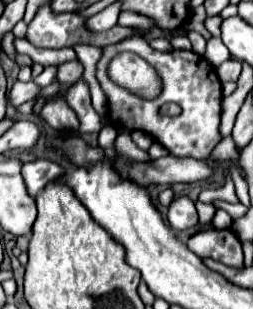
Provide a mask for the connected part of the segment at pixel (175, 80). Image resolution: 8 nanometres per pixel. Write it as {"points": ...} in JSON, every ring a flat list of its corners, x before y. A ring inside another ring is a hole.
{"points":[[129,37,119,43,103,47,103,55,97,61,97,81,107,97,107,117,111,125,143,131,161,143,171,155,175,157,193,157,193,159,207,159,215,145,221,141,219,135,219,119,221,119,221,81,215,73,215,67,207,63,205,57,197,55,195,51,155,51,147,45,141,37],[111,51,135,51,143,59,151,61,153,67,161,67,163,79,163,95,153,101,141,101,139,97,123,91,107,77,107,63,111,61],[163,103,177,103,183,113,179,117,161,117,159,105]]}

